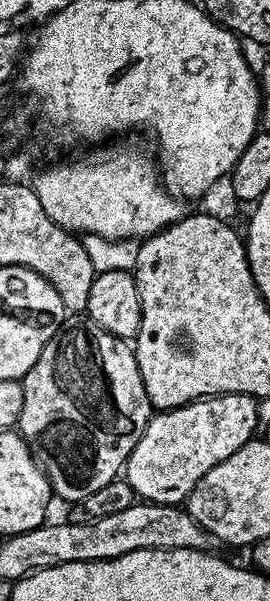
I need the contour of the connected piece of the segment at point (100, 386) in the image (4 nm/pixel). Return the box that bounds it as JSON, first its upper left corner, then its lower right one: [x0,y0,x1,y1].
[16,317,152,505]

